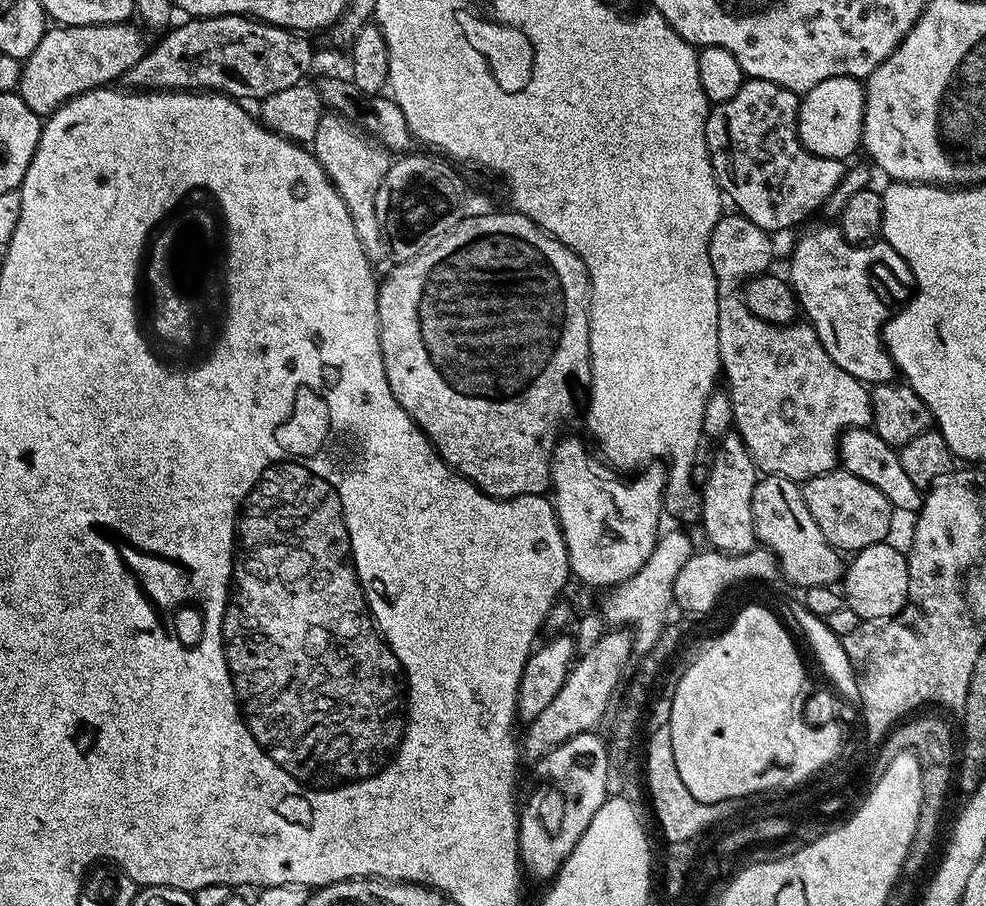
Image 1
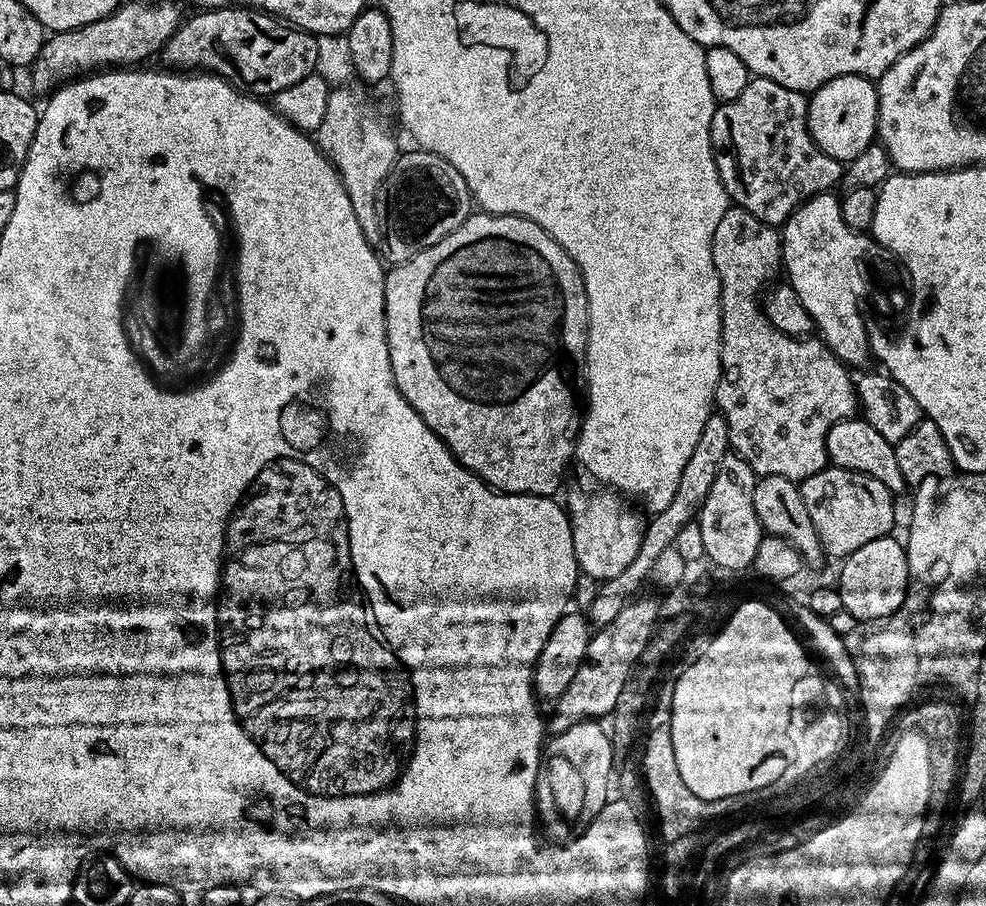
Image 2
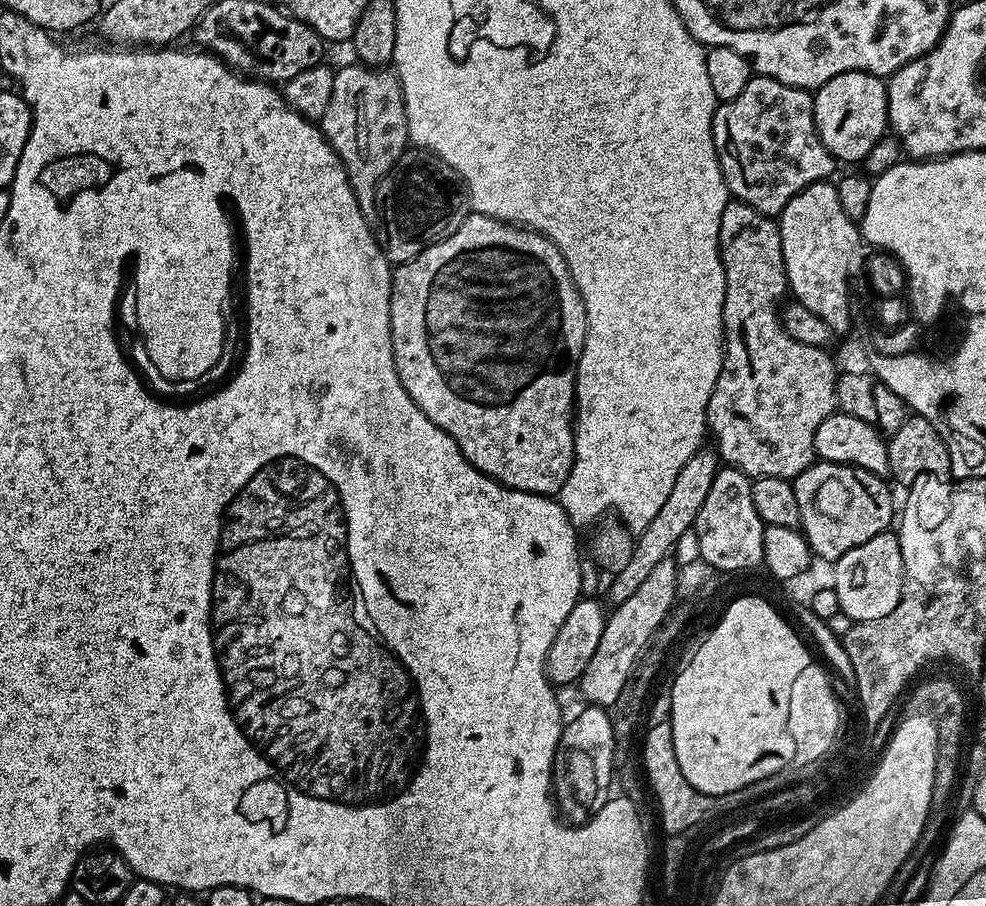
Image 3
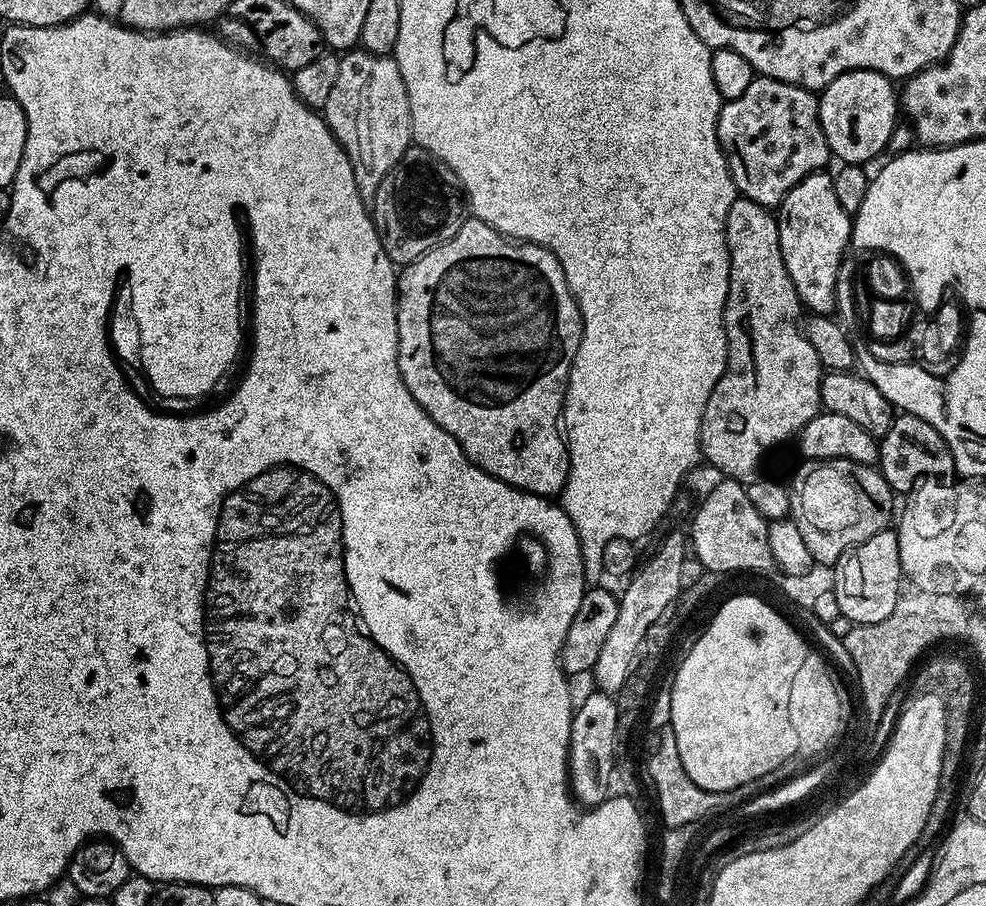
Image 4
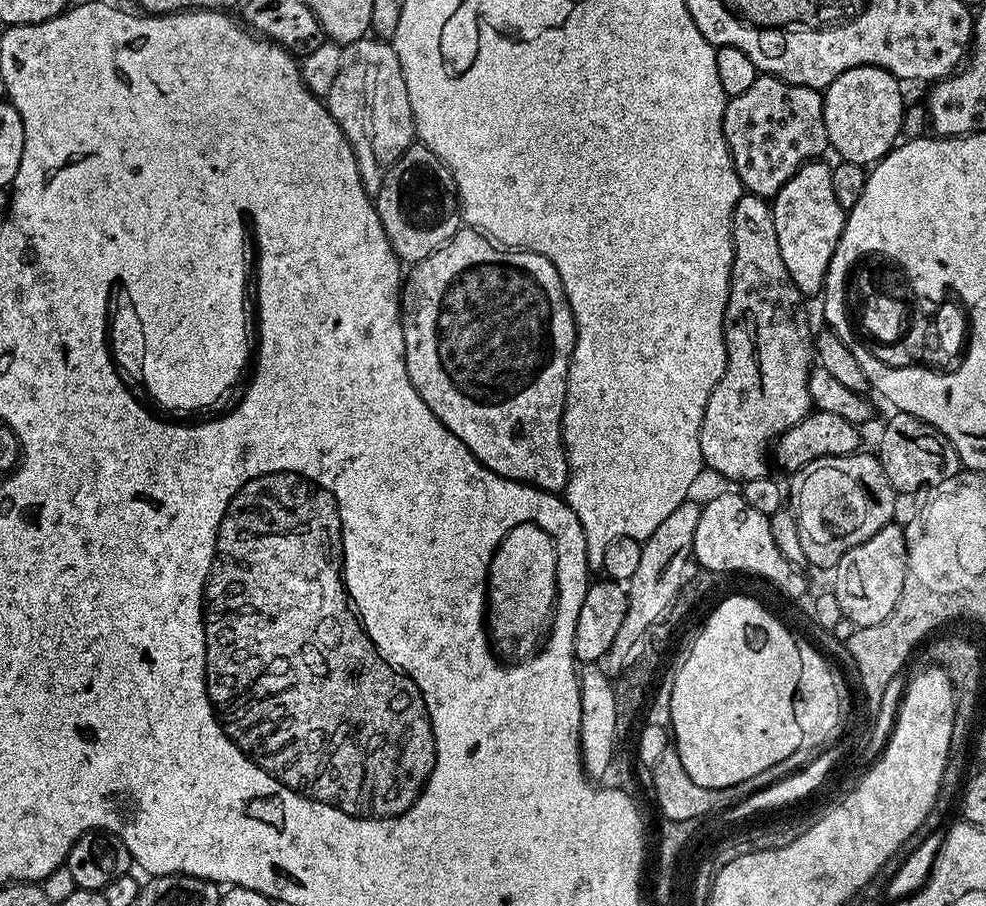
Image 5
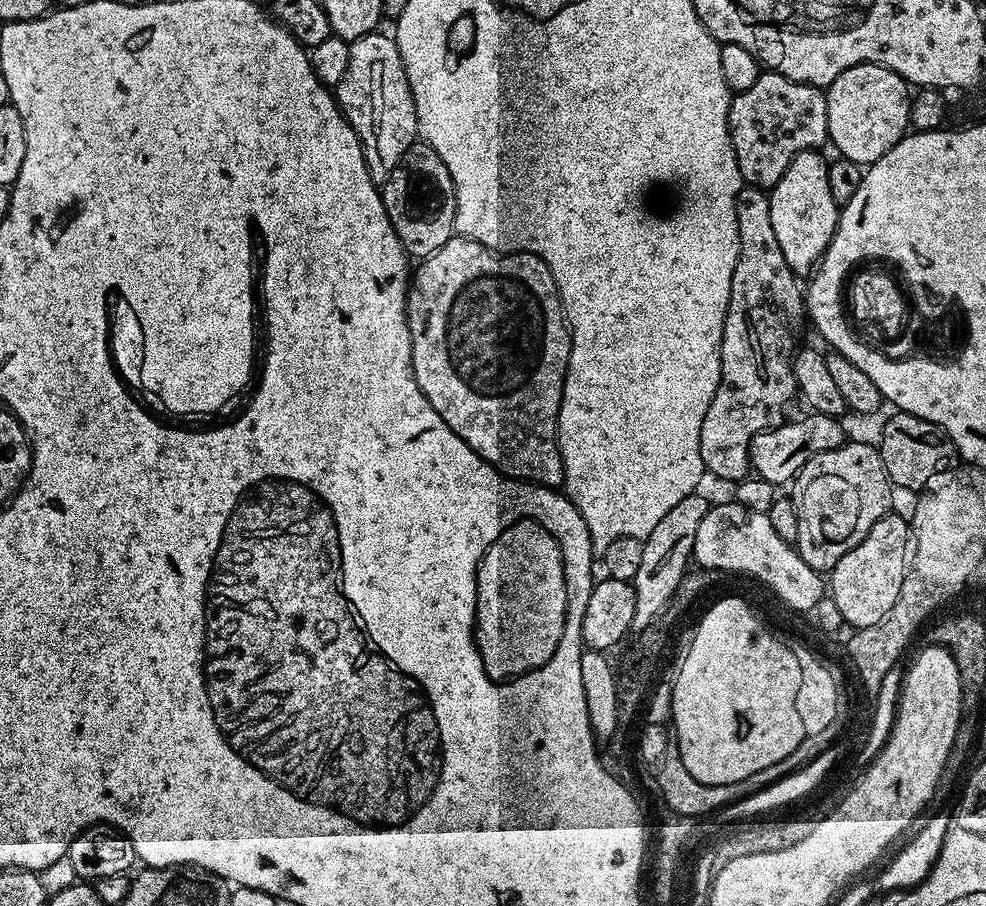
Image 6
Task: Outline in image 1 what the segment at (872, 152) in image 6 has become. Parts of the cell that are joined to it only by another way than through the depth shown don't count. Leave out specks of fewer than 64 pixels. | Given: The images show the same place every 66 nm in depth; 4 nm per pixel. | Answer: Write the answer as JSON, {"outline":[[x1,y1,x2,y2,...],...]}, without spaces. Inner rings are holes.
{"outline":[[835,76,818,82,809,92,803,93,796,129,806,150,815,156,847,161,862,144,864,125,864,84,855,76]]}

